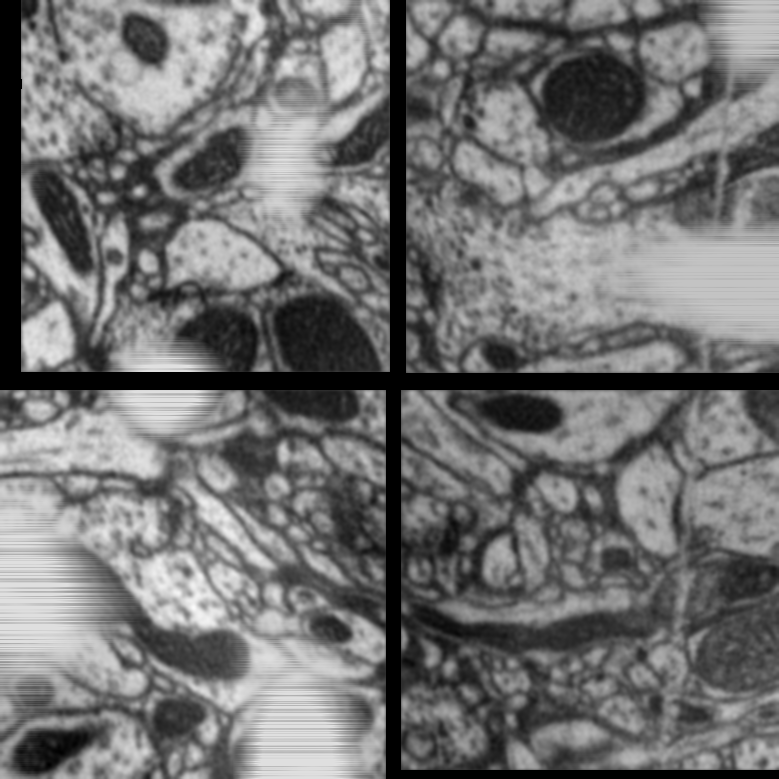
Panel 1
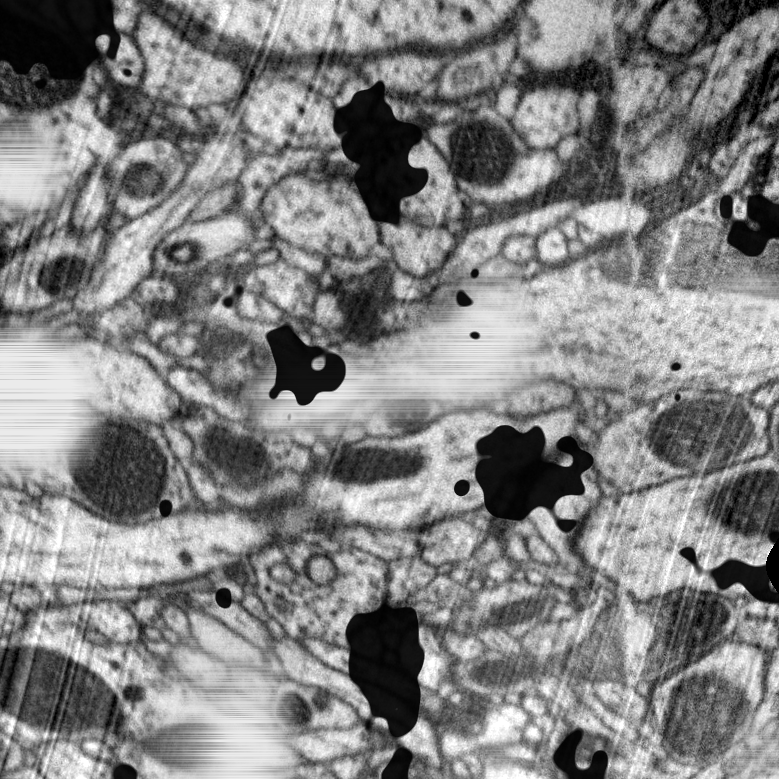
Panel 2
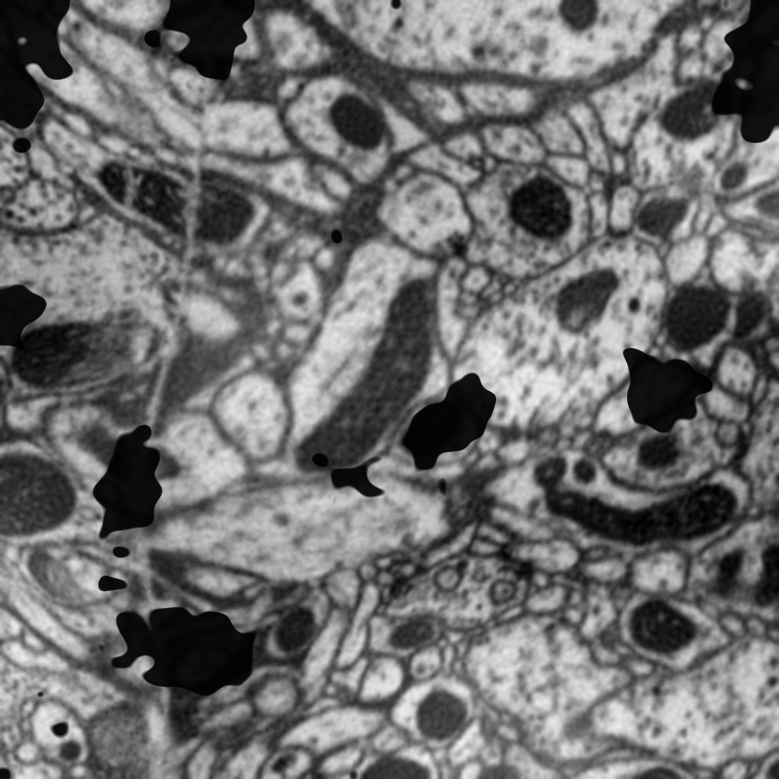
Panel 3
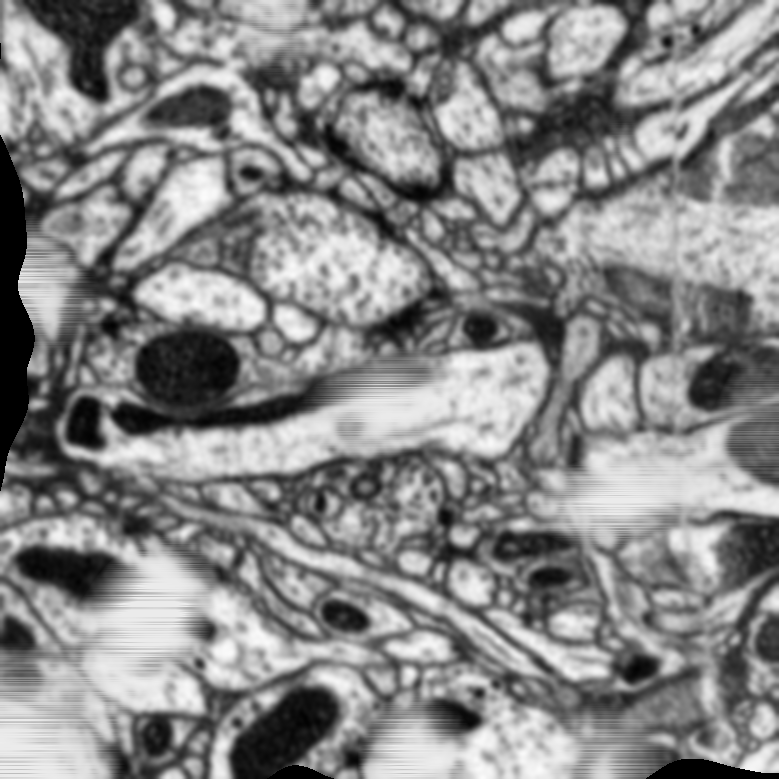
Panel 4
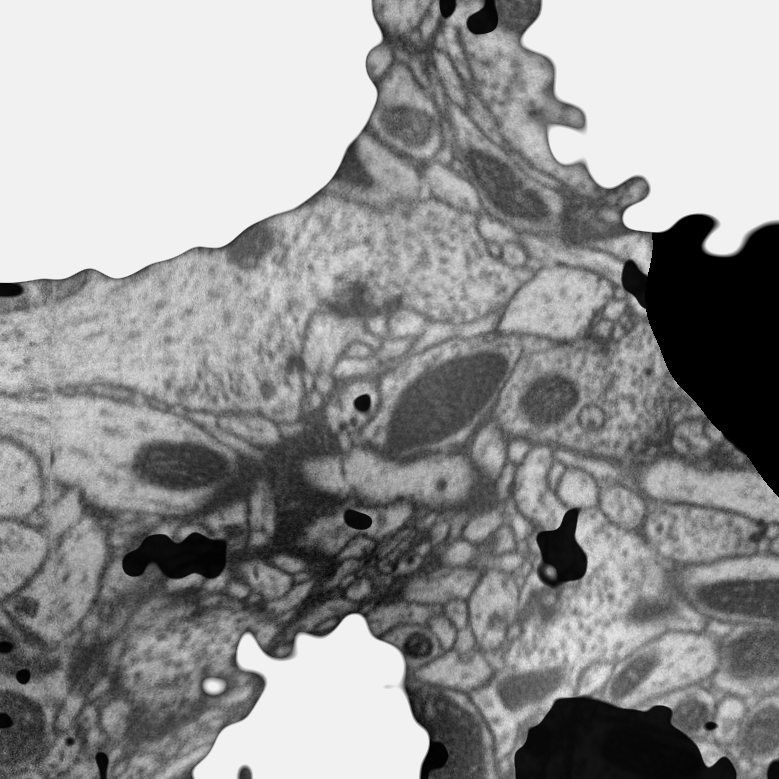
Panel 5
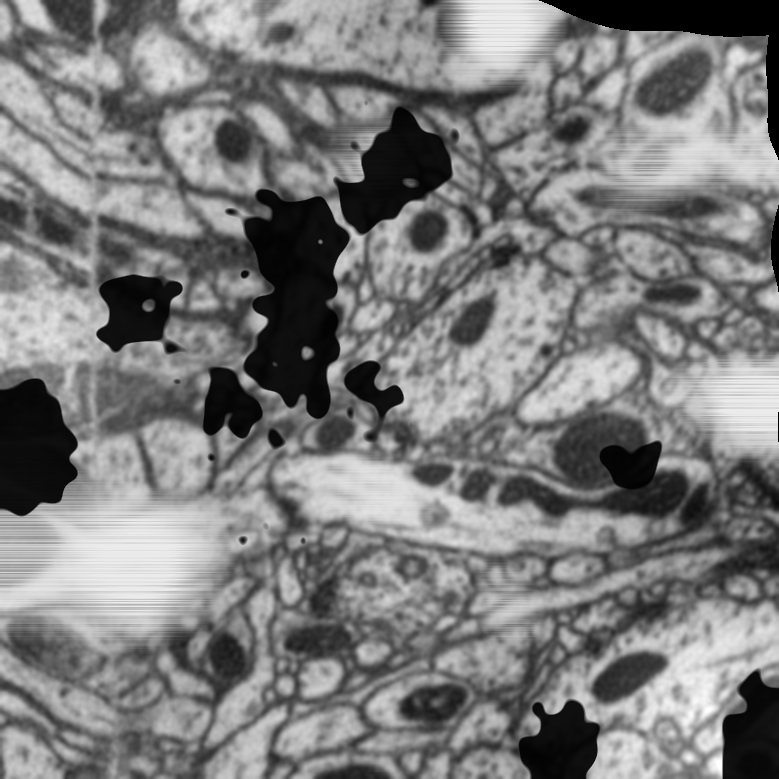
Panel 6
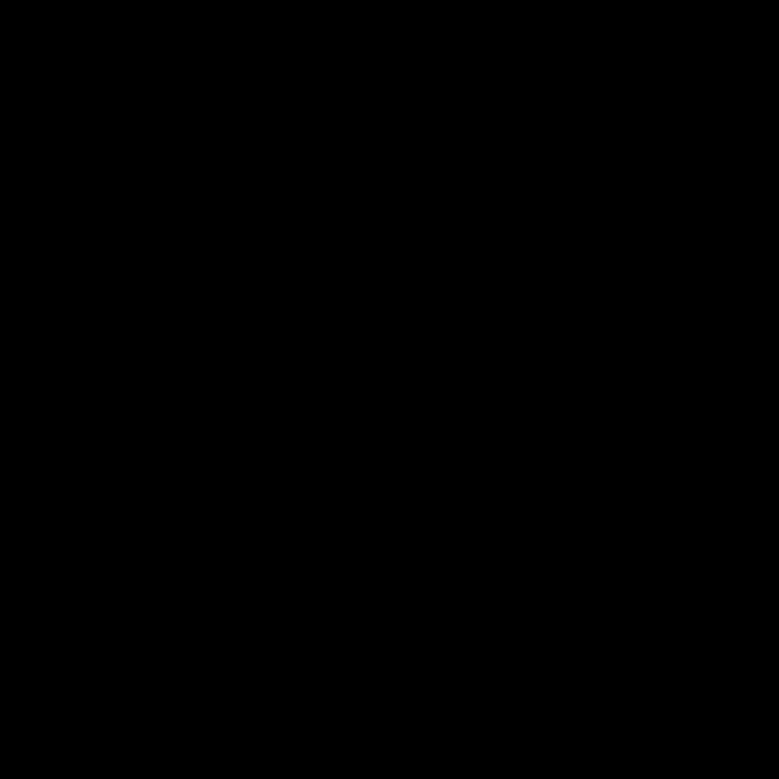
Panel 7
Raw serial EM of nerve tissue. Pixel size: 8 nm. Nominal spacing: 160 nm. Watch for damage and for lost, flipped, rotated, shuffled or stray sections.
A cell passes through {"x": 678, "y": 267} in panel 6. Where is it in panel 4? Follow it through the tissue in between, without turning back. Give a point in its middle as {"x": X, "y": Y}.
{"x": 139, "y": 172}

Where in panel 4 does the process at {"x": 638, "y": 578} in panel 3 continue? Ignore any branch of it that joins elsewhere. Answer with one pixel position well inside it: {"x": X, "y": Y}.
{"x": 231, "y": 497}

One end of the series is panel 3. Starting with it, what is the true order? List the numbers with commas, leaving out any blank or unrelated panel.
3, 6, 4, 2, 1, 5

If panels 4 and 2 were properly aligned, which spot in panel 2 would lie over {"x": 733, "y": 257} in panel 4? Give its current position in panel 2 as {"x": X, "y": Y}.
{"x": 691, "y": 326}

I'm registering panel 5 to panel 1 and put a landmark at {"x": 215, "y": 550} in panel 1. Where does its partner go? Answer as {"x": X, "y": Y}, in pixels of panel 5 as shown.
{"x": 508, "y": 559}

